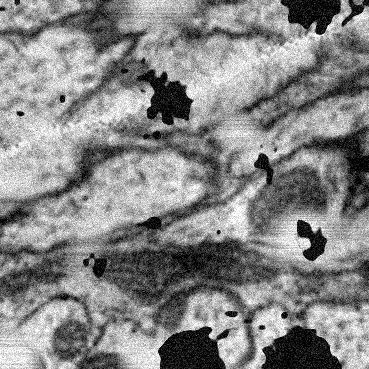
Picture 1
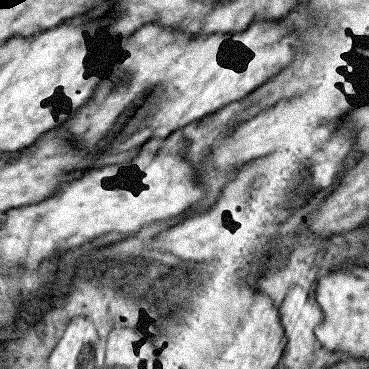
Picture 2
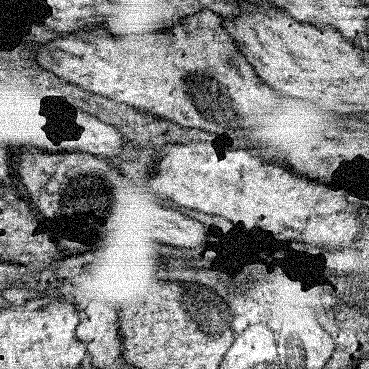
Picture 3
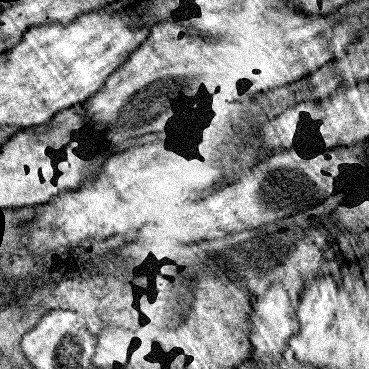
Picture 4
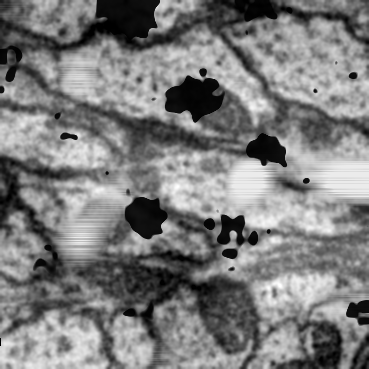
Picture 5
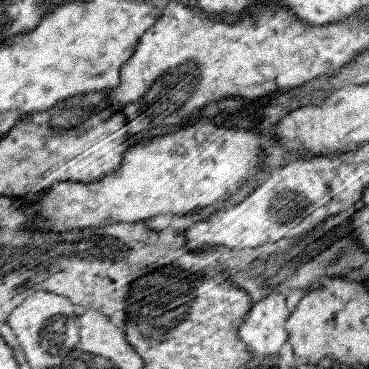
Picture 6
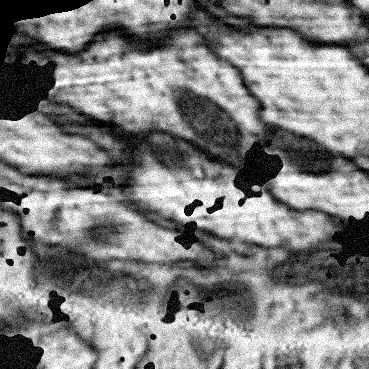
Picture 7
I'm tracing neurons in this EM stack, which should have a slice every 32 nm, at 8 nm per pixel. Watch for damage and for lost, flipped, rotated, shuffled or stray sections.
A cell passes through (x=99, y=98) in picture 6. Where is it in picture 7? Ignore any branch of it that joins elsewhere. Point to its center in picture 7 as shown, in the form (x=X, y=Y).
(x=301, y=174)

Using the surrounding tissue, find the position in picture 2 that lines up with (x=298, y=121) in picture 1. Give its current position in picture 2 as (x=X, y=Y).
(x=270, y=123)

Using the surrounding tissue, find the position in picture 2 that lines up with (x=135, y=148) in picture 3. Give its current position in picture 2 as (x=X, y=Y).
(x=219, y=153)

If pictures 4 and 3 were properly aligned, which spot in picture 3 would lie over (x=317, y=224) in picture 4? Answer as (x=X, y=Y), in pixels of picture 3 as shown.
(x=65, y=253)

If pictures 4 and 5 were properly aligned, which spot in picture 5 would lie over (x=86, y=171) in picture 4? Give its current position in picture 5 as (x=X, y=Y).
(x=292, y=171)

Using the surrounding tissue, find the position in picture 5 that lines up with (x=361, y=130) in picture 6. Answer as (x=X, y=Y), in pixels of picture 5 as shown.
(x=22, y=150)

